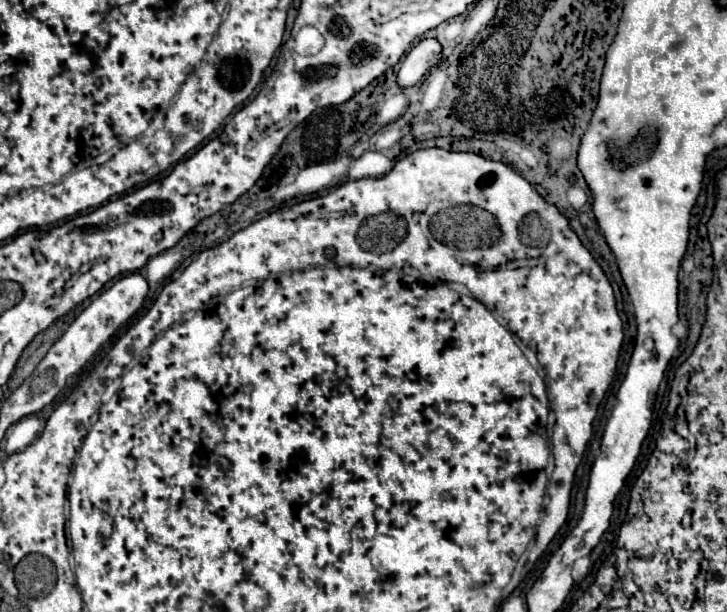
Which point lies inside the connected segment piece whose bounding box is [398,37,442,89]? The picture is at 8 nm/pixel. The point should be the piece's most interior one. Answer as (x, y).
(425, 53)

